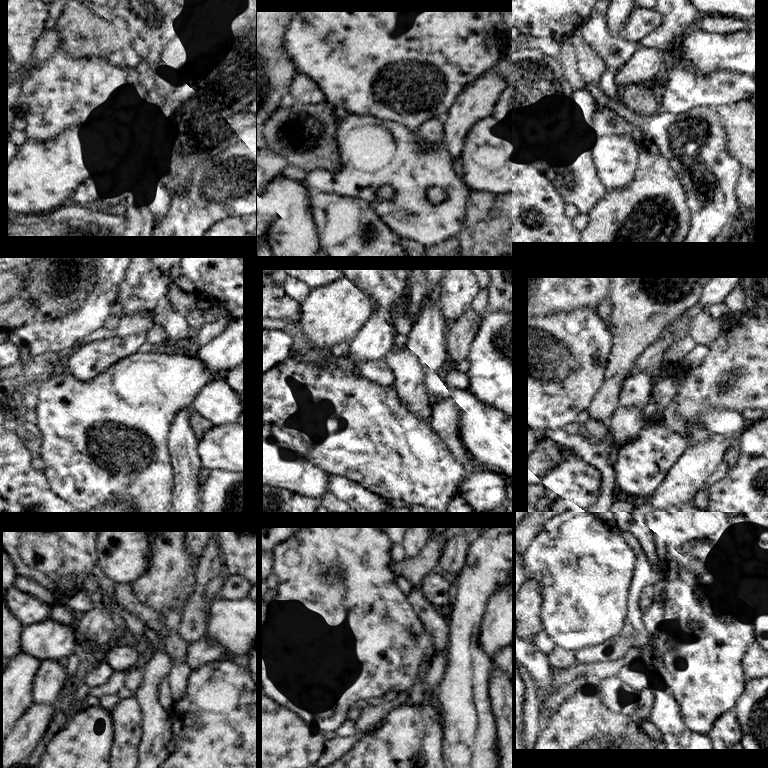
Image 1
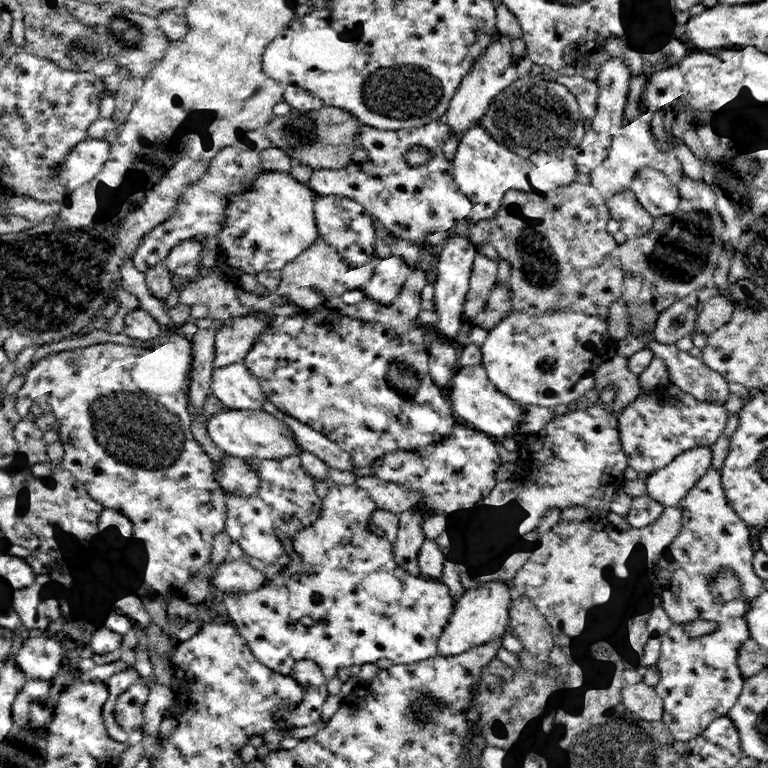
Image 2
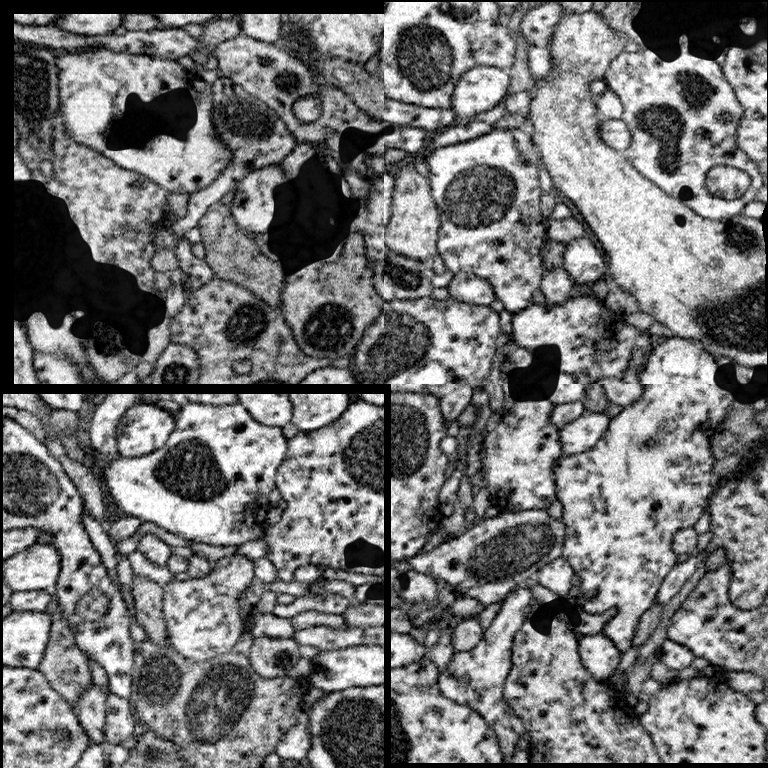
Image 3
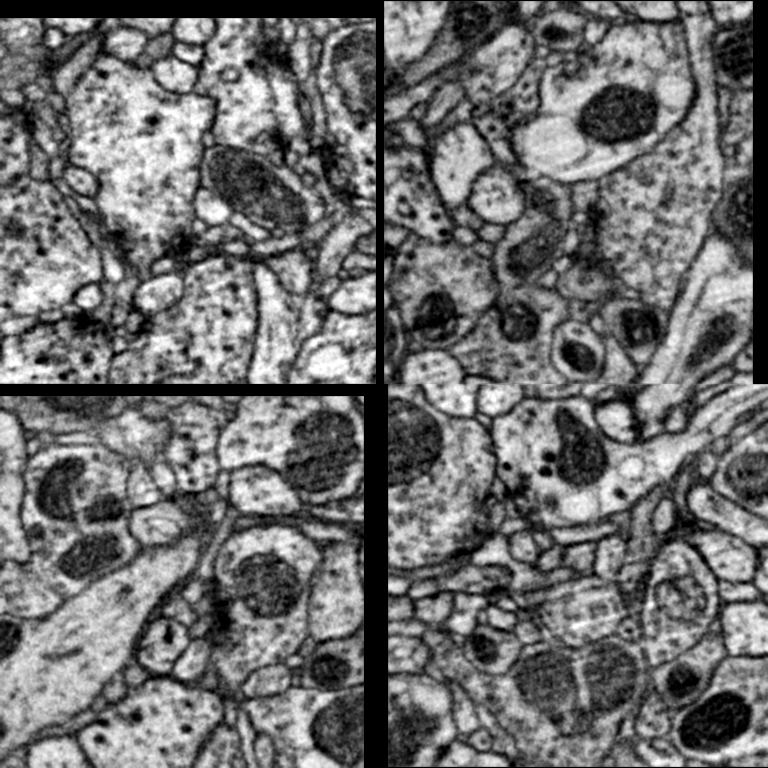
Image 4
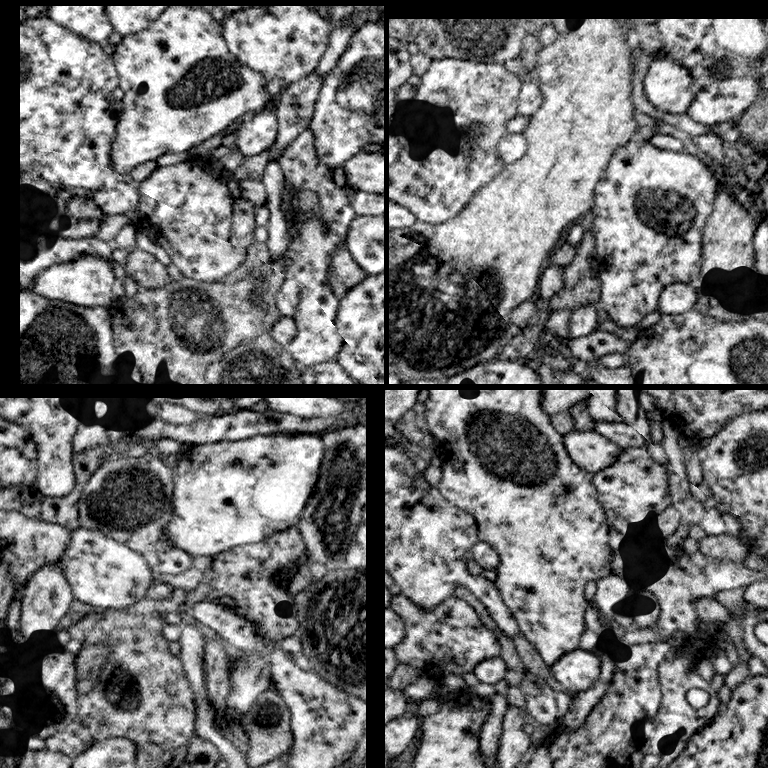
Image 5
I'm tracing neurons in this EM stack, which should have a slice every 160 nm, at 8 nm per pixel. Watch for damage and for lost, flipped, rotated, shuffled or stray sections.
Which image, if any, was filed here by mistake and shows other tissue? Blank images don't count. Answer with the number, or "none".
none

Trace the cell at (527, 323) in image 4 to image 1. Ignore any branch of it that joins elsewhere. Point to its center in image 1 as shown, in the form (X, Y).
(512, 217)

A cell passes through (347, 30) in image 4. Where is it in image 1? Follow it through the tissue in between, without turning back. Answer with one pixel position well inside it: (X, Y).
(483, 490)

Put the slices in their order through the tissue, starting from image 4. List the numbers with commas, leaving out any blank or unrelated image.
4, 3, 5, 2, 1

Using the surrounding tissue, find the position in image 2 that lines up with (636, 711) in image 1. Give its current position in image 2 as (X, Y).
(637, 713)

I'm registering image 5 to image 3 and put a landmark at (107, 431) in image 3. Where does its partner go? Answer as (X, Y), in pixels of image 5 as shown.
(289, 37)

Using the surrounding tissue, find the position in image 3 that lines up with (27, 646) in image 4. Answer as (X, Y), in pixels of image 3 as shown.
(717, 252)

